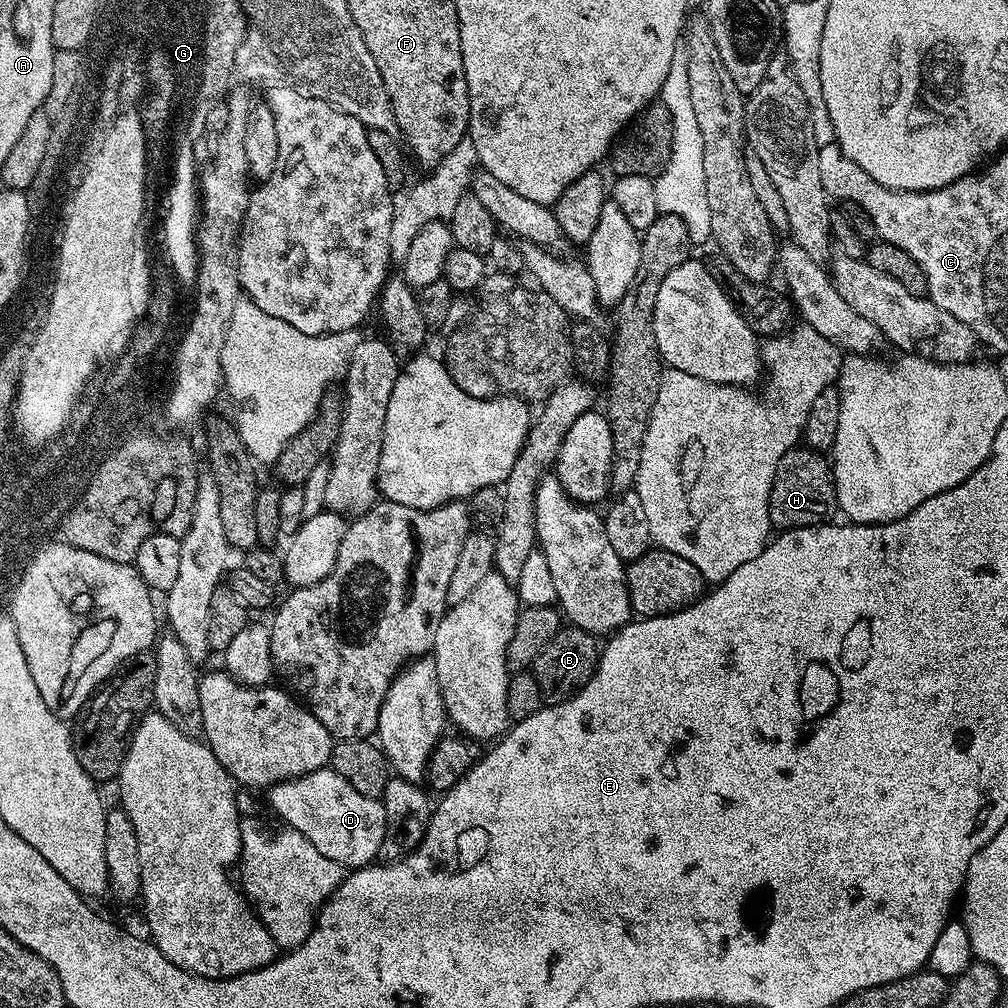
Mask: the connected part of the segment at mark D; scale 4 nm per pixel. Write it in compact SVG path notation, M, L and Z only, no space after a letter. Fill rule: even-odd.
M330 766L307 772L305 776L295 776L293 780L281 780L271 785L267 792L273 810L284 819L283 823L298 830L311 844L318 846L326 858L343 864L345 869L355 870L373 863L379 857L382 838L386 834L383 803L366 794L358 794L358 790L354 790L354 786L350 786L350 782L346 782L346 778L342 778Z

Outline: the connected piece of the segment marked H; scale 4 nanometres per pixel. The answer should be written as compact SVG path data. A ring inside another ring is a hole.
M797 446L780 459L768 499L773 529L814 528L829 523L835 517L832 515L837 515L834 468L828 465L828 458L815 448Z

